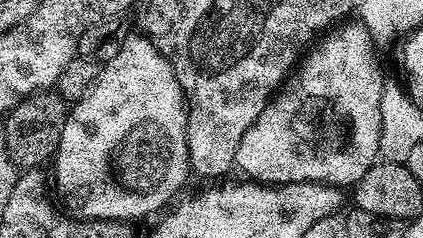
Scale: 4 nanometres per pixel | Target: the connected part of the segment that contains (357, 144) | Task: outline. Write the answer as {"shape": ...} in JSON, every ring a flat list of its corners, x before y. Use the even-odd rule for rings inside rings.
{"shape":[[361,21,354,22,344,22,339,25,344,27,336,26,330,33,324,34,302,56,301,62,290,72,278,94,268,99,257,121,245,129,245,135,237,145,235,167,243,170,248,180,268,185,324,182,347,189,359,183,361,177,365,177,367,170,380,158,379,142,383,124,381,97,385,84,379,72,379,63,375,60,376,44,367,32,366,25]]}

